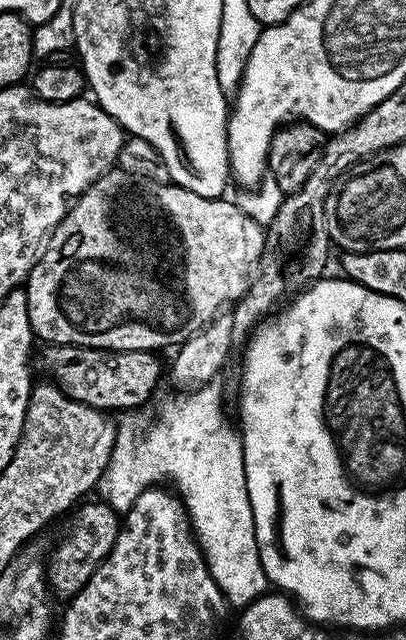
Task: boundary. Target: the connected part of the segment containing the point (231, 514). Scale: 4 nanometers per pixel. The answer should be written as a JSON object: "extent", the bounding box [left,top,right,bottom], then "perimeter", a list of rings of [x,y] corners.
{"extent":[99,383,270,611],"perimeter":[[[217,383],[203,385],[200,389],[177,396],[181,397],[162,407],[157,422],[142,437],[133,437],[133,429],[129,425],[122,424],[118,428],[113,454],[105,468],[105,476],[99,482],[99,493],[106,505],[110,505],[117,514],[124,515],[145,489],[160,482],[157,481],[160,477],[174,481],[177,484],[175,492],[189,512],[189,524],[193,527],[201,554],[209,564],[210,575],[225,592],[226,602],[232,608],[234,605],[234,610],[240,611],[251,602],[264,597],[270,588],[267,575],[261,566],[261,556],[255,539],[255,519],[251,515],[251,499],[247,495],[241,434],[234,426],[232,429],[225,418],[225,405],[221,402],[221,389]]]}

